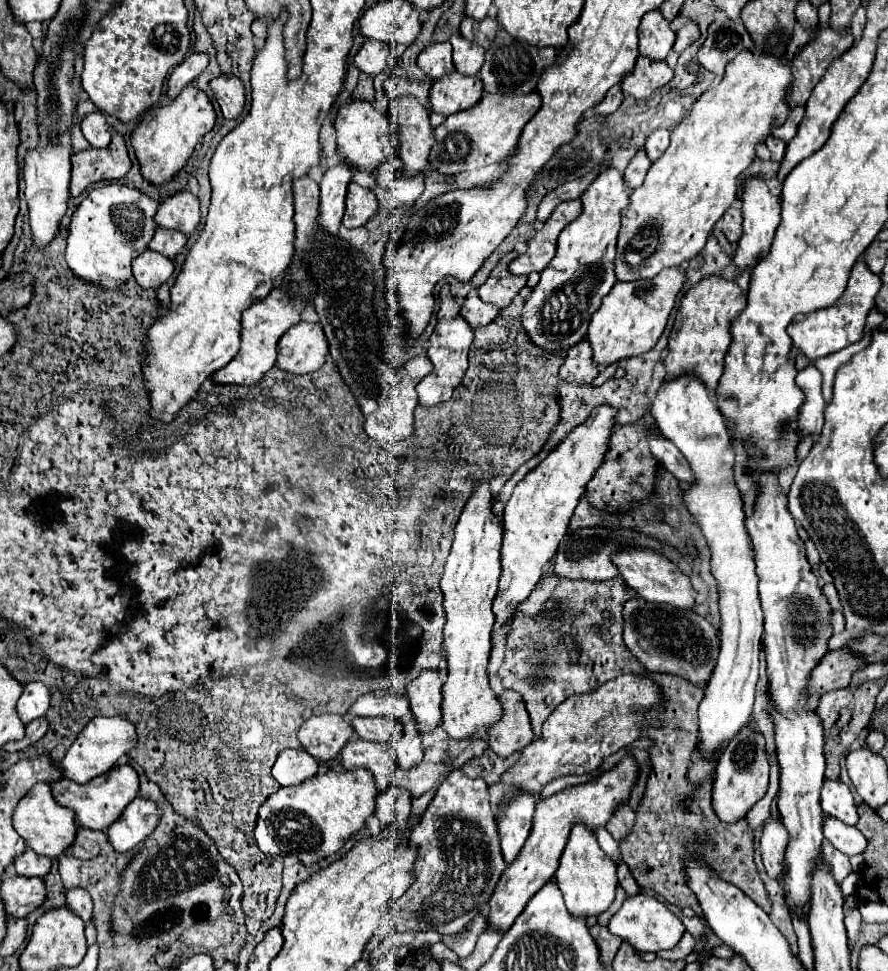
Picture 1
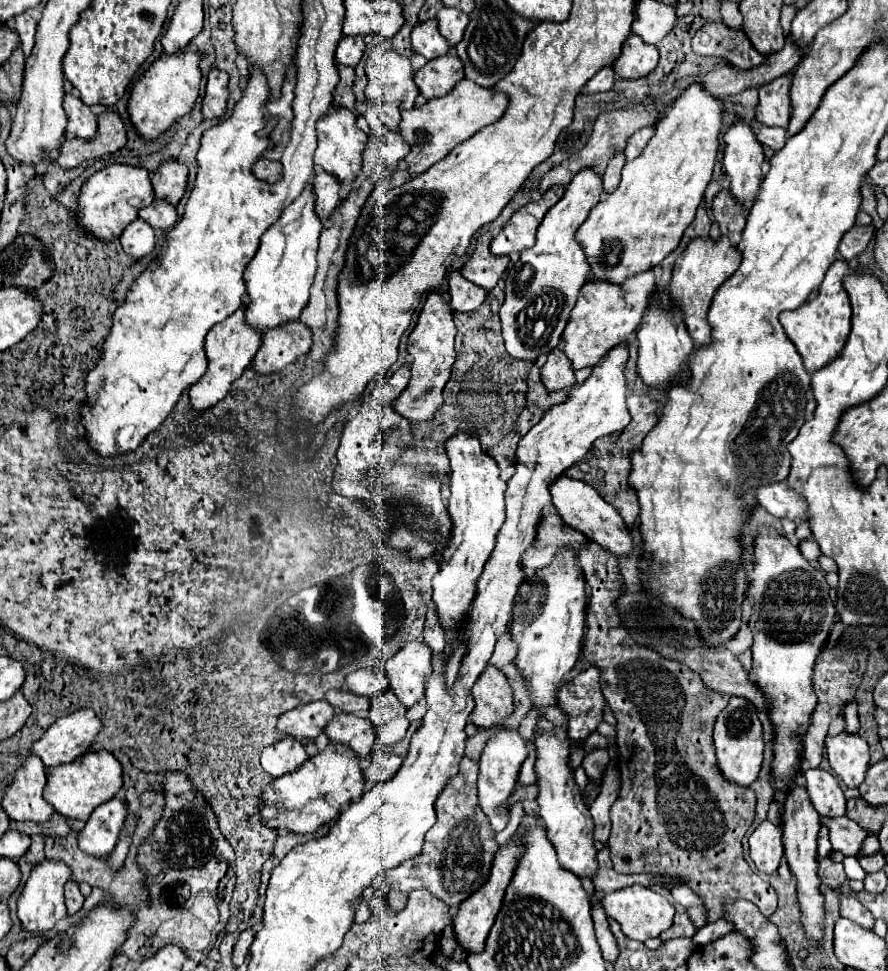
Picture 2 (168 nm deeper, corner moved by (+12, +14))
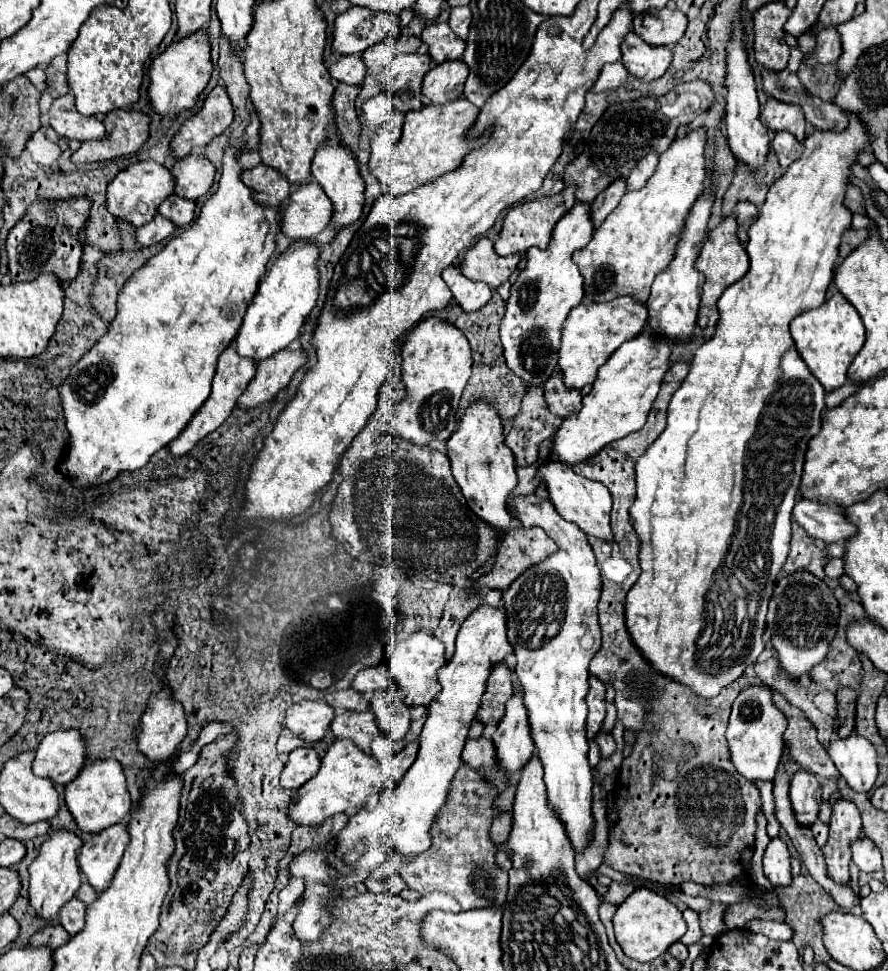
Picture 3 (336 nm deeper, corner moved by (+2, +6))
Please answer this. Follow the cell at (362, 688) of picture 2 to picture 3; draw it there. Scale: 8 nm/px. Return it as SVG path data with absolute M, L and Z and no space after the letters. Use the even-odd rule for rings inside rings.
M378 665L378 667L368 667L368 669L362 669L354 681L352 681L352 687L364 695L372 695L374 691L378 689L388 689L392 685L390 681L390 673L386 669L386 665Z

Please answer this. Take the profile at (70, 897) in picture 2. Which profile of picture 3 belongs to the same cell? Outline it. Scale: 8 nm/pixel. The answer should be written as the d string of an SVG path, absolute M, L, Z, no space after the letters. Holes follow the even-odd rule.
M76 897L66 901L66 905L60 909L60 923L70 935L80 933L86 923L86 903Z

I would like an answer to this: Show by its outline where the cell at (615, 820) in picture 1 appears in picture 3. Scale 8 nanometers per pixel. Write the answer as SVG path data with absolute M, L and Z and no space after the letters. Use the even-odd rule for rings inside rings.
M600 729L598 733L596 733L596 743L600 745L600 753L602 753L602 757L606 759L606 757L610 757L612 753L614 753L614 749L616 749L616 741L614 741L614 737L612 737L612 731L604 731L604 729Z

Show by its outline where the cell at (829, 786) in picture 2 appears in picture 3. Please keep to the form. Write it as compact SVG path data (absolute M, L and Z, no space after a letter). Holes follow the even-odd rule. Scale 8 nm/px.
M840 799L832 805L832 817L830 817L830 833L826 845L820 849L830 873L830 879L838 883L850 881L850 845L858 841L862 823L858 807L846 799Z

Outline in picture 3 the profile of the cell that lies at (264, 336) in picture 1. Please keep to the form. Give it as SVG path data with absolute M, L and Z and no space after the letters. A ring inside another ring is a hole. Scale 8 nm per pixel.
M234 343L230 347L226 347L226 351L222 353L222 357L218 357L218 369L216 369L216 375L214 375L214 381L212 381L212 393L206 399L206 405L202 405L202 409L198 409L198 413L194 415L194 421L190 421L190 425L180 433L178 441L172 441L168 445L168 453L174 455L174 457L180 457L180 455L188 453L208 433L212 433L214 429L218 429L228 419L228 415L232 413L232 409L236 405L236 399L248 387L248 383L252 381L254 373L256 373L256 363L254 361L242 359L236 353L236 345Z

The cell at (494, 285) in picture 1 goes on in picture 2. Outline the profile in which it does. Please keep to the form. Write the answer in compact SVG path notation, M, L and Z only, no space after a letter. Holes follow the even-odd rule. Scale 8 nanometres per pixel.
M482 233L478 237L478 245L476 245L470 261L460 271L468 281L472 281L478 287L484 287L486 291L496 287L496 283L500 281L502 273L506 271L506 267L510 263L510 257L506 257L506 255L496 257L490 253L490 241L492 241L492 235Z

